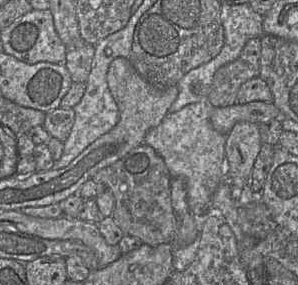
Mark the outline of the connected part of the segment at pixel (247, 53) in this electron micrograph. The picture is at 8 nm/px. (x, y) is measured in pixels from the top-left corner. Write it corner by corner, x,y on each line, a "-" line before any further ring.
251,38
236,60
216,71
207,95
213,107
226,107
236,103
240,86
260,74
260,55
260,38

